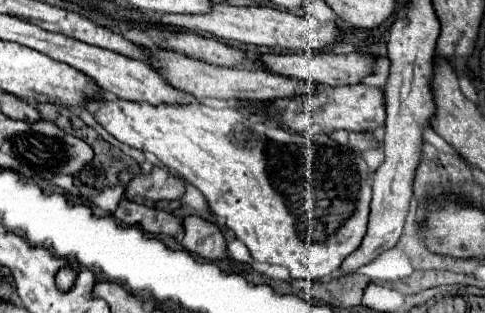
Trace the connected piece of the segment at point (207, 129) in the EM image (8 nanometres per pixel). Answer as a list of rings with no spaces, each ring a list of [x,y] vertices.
[[[107,98],[107,100],[99,100],[99,110],[95,112],[95,118],[97,122],[109,132],[113,134],[119,142],[123,144],[129,144],[133,148],[139,148],[143,152],[151,152],[155,154],[167,168],[171,168],[173,172],[177,172],[181,178],[185,178],[189,184],[193,184],[195,188],[199,188],[203,192],[203,196],[207,198],[211,210],[215,216],[223,218],[227,228],[231,228],[235,232],[235,236],[249,248],[251,256],[259,262],[269,262],[269,264],[279,264],[279,266],[285,266],[289,268],[291,272],[291,278],[303,278],[303,280],[319,280],[319,278],[325,278],[325,276],[331,276],[341,264],[343,260],[353,254],[361,242],[363,242],[363,236],[367,234],[367,218],[369,218],[369,204],[371,204],[371,170],[367,166],[367,162],[359,156],[359,154],[353,154],[349,152],[349,148],[337,144],[333,138],[329,138],[327,134],[317,134],[317,132],[293,132],[289,134],[285,128],[281,126],[275,126],[275,124],[265,124],[261,120],[255,120],[235,108],[211,108],[211,106],[205,106],[205,104],[199,104],[199,102],[193,102],[189,106],[165,106],[165,104],[159,104],[159,106],[151,106],[151,104],[137,104],[137,102],[127,102],[127,100],[121,100],[121,98]]]

